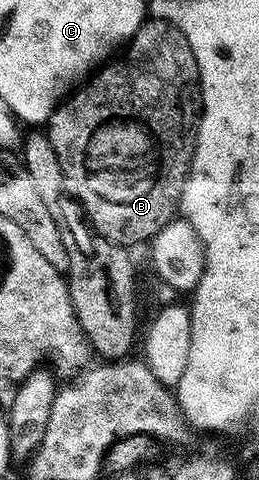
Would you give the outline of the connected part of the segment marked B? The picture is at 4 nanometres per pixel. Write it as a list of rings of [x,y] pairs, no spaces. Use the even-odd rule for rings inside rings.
[[[145,18],[143,25],[137,29],[135,37],[131,39],[130,46],[123,52],[123,55],[124,59],[118,60],[117,63],[109,62],[107,65],[101,66],[83,84],[85,87],[81,91],[74,92],[75,90],[73,90],[61,102],[47,121],[46,134],[54,153],[58,153],[58,161],[62,165],[67,194],[80,202],[95,234],[107,242],[119,243],[121,247],[132,249],[135,248],[135,243],[147,244],[167,223],[171,223],[181,214],[182,189],[184,182],[188,180],[188,171],[192,168],[192,158],[196,152],[198,104],[201,102],[200,70],[198,69],[198,61],[194,57],[194,49],[190,49],[190,41],[186,41],[186,37],[173,23],[168,23],[164,19]]]

